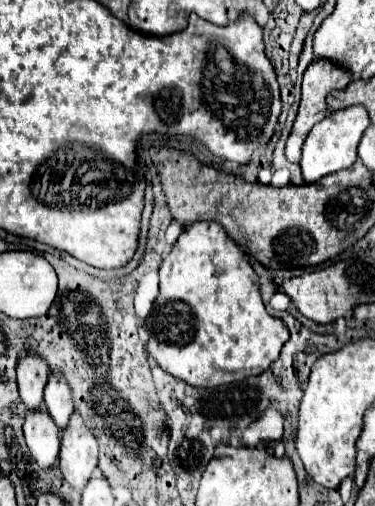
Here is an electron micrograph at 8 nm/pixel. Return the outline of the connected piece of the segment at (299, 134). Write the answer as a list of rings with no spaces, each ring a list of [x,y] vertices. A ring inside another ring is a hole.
[[[314,58],[310,62],[310,66],[306,68],[304,72],[304,80],[302,80],[302,100],[300,100],[300,108],[298,108],[298,116],[296,116],[296,122],[292,126],[292,132],[290,132],[290,138],[286,142],[286,158],[290,162],[300,162],[300,156],[302,156],[302,146],[304,146],[304,140],[308,136],[308,132],[312,130],[312,126],[320,120],[324,120],[324,116],[328,114],[328,106],[326,106],[326,96],[332,92],[332,90],[342,90],[350,84],[352,80],[352,74],[340,66],[336,66],[334,62],[330,62],[328,58]]]

